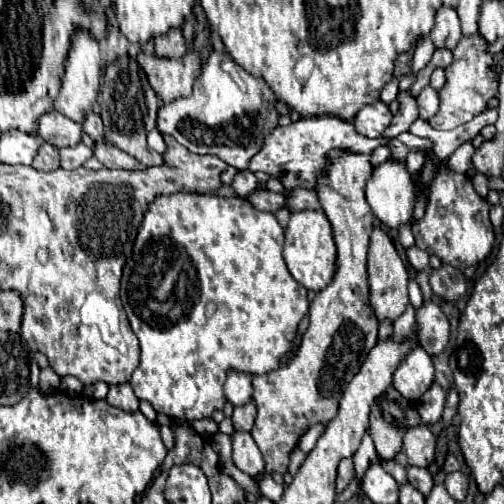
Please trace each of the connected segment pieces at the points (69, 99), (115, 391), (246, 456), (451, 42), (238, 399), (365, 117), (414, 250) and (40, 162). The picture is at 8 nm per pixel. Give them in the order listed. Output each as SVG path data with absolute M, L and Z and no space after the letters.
M78 28L72 34L72 44L70 44L70 60L66 56L64 62L64 72L60 76L60 92L54 100L54 108L68 116L74 122L84 122L86 114L92 110L96 98L98 98L98 88L100 88L100 76L102 76L102 62L100 62L100 48L98 40L84 28Z
M128 382L126 384L112 384L106 400L108 400L108 404L122 408L126 412L136 412L138 404L140 404L140 400L136 398L136 394Z
M234 432L232 448L234 448L232 460L242 472L246 472L248 476L256 476L264 472L264 458L256 448L256 442L252 440L250 432Z
M446 6L440 8L440 12L436 14L436 28L430 32L430 38L434 40L436 48L448 48L448 50L456 48L456 44L462 38L462 30L454 8Z
M230 370L224 382L224 394L234 406L242 406L252 398L252 376Z
M378 100L374 104L368 104L364 108L360 108L360 112L354 118L354 126L356 132L366 136L366 138L378 138L380 132L384 132L384 128L388 128L392 120L392 114L388 110L388 106Z
M418 246L408 248L408 250L406 250L406 256L408 256L410 266L414 266L416 270L426 270L426 268L428 268L428 252L420 250Z
M42 144L36 158L34 158L34 162L32 162L32 166L40 172L56 170L56 168L60 168L60 152L50 144Z

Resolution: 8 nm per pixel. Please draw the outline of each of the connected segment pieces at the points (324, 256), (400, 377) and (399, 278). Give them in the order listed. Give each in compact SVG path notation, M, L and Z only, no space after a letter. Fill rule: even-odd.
M304 210L304 212L292 212L288 228L286 228L286 240L284 240L284 262L292 274L292 278L314 292L320 292L328 286L336 272L336 246L332 240L332 228L322 210Z
M414 346L394 372L394 388L408 400L420 396L434 384L434 364L422 346Z
M374 228L368 248L368 286L370 286L370 308L378 322L394 322L408 304L408 274L404 262L400 260L390 236L380 228Z

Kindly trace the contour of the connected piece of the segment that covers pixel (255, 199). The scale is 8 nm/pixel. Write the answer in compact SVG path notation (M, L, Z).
M254 190L246 198L256 210L266 210L266 212L276 212L278 208L284 206L284 196L270 192L270 190Z

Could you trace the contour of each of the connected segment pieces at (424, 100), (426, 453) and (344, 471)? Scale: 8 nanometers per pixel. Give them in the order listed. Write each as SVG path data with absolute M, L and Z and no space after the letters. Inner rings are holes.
M426 86L416 100L418 100L418 110L420 110L420 118L422 120L428 120L438 112L438 104L440 104L438 92L432 90L430 86Z
M418 424L404 434L404 448L410 466L426 468L434 460L436 436L430 432L426 424Z
M350 458L340 460L338 464L338 480L336 480L336 492L340 494L342 490L346 490L346 486L350 484L350 480L354 478L354 464Z

